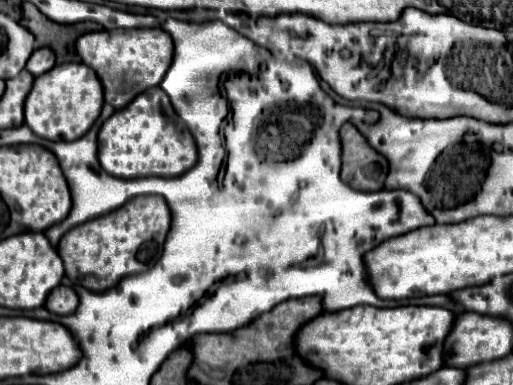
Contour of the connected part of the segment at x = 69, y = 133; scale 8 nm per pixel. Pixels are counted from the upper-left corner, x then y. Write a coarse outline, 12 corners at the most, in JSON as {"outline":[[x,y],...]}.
{"outline":[[86,64],[34,80],[24,118],[46,140],[82,138],[104,88]]}

